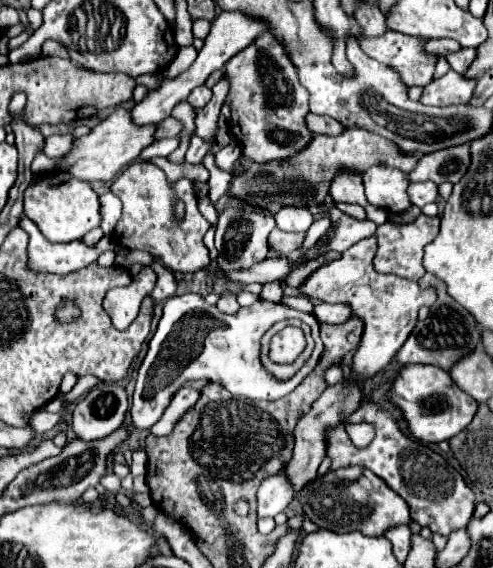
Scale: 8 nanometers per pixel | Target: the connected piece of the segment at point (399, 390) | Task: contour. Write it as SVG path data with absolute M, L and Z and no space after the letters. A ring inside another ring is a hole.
M411 364L401 368L393 380L393 386L387 390L387 400L401 410L413 438L433 444L459 434L473 420L477 410L477 402L459 390L445 370L425 364Z

